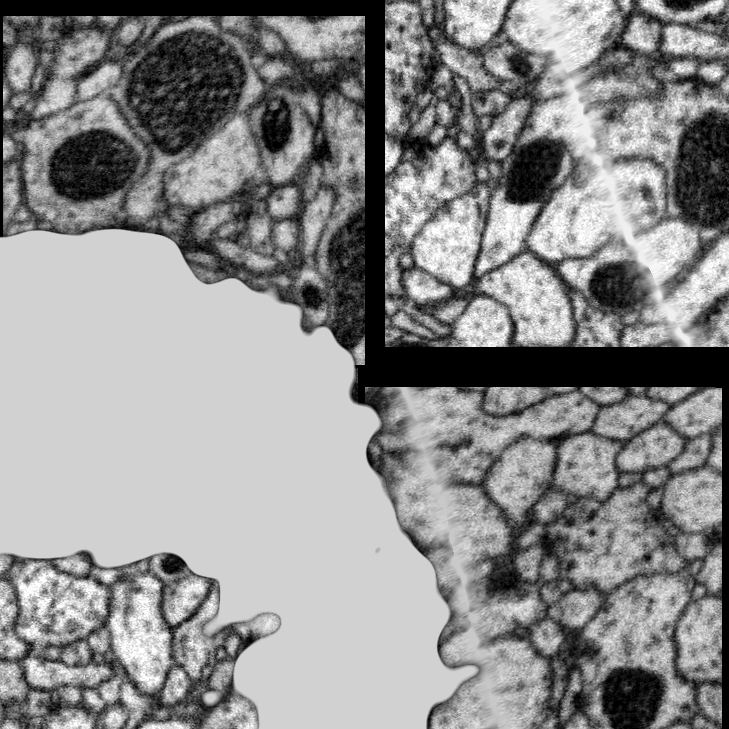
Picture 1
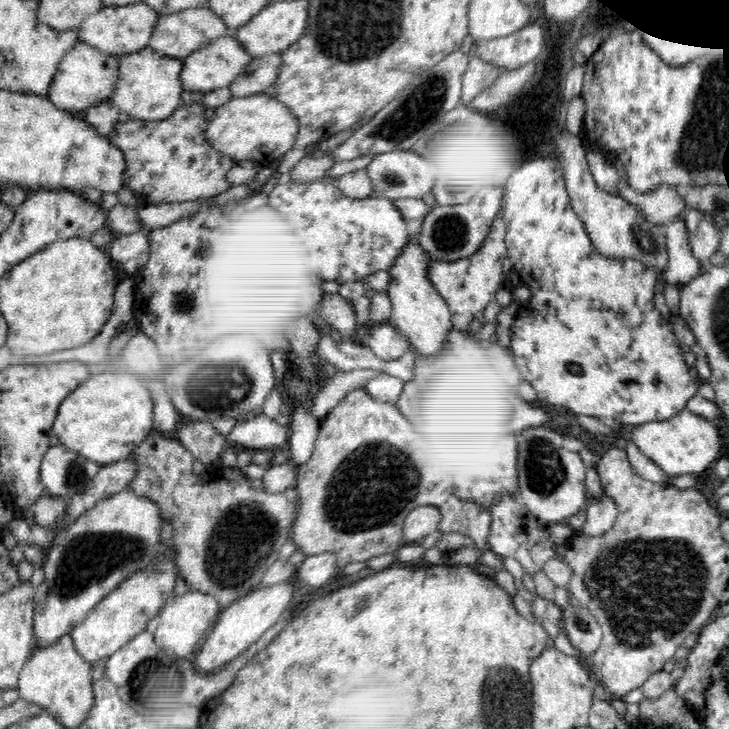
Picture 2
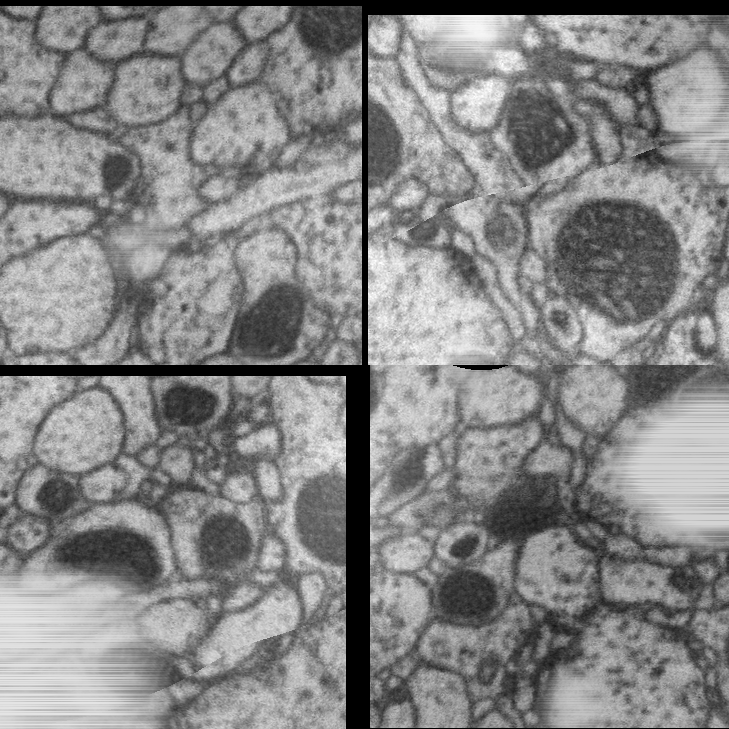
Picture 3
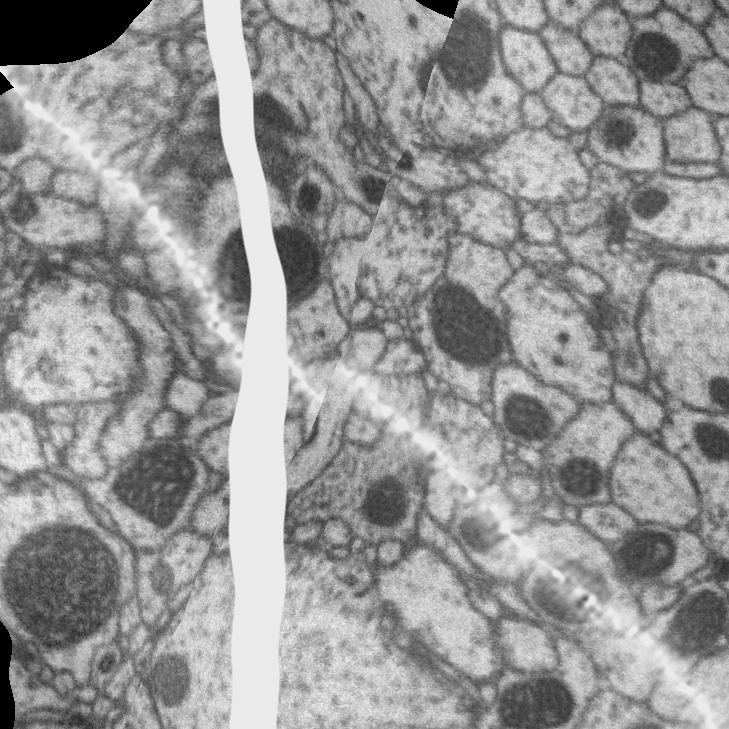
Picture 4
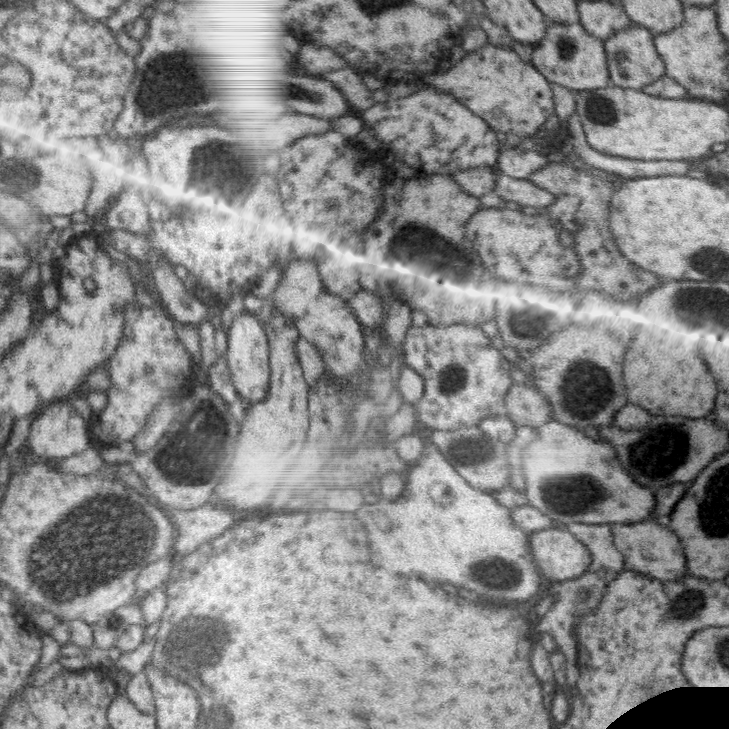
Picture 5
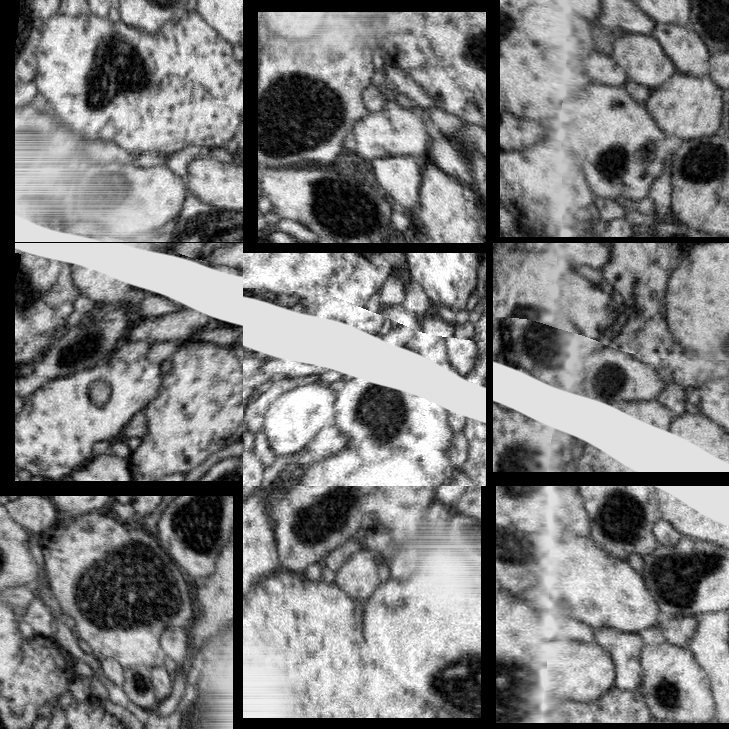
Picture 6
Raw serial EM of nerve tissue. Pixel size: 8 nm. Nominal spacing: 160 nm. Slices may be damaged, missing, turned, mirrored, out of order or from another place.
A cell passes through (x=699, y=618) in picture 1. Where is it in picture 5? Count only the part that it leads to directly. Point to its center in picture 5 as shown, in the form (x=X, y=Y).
(x=413, y=250)

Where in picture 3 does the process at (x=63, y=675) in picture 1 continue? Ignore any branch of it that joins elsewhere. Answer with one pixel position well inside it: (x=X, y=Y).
(x=340, y=360)

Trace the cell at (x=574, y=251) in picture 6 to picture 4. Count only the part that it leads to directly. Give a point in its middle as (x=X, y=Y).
(x=588, y=283)

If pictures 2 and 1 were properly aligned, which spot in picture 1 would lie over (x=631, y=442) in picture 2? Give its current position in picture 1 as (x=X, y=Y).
(x=355, y=84)

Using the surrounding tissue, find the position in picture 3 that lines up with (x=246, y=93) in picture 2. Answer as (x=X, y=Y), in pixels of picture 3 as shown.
(x=241, y=82)

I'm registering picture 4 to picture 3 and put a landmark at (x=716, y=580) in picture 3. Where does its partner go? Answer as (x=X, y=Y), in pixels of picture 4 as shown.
(x=2, y=202)

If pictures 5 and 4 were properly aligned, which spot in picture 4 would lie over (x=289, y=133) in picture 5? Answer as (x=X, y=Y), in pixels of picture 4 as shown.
(x=344, y=229)

